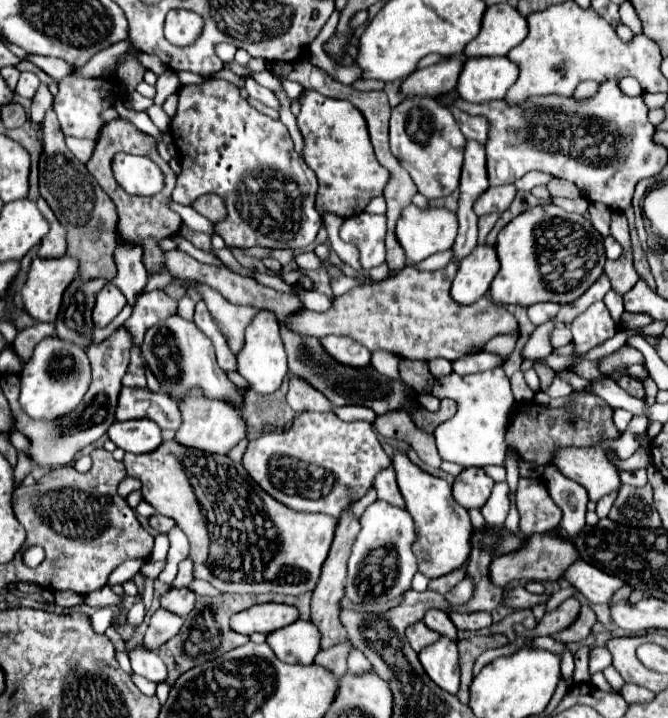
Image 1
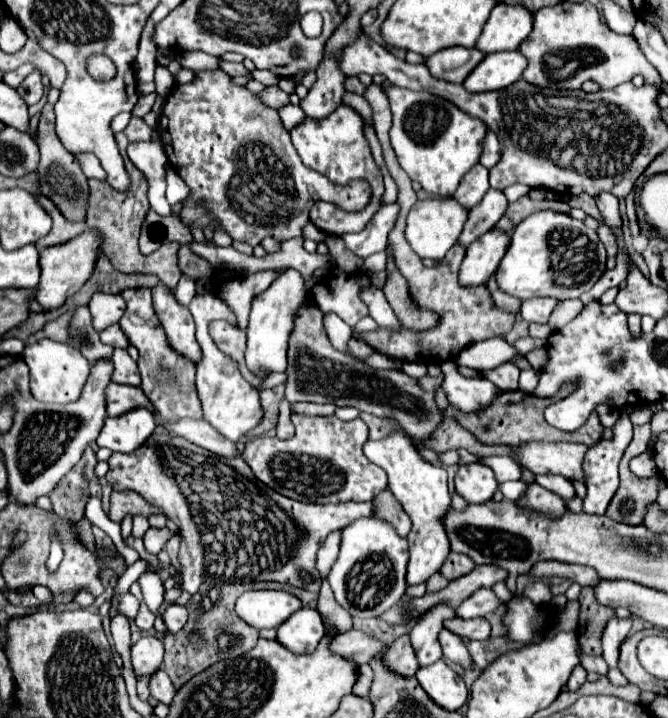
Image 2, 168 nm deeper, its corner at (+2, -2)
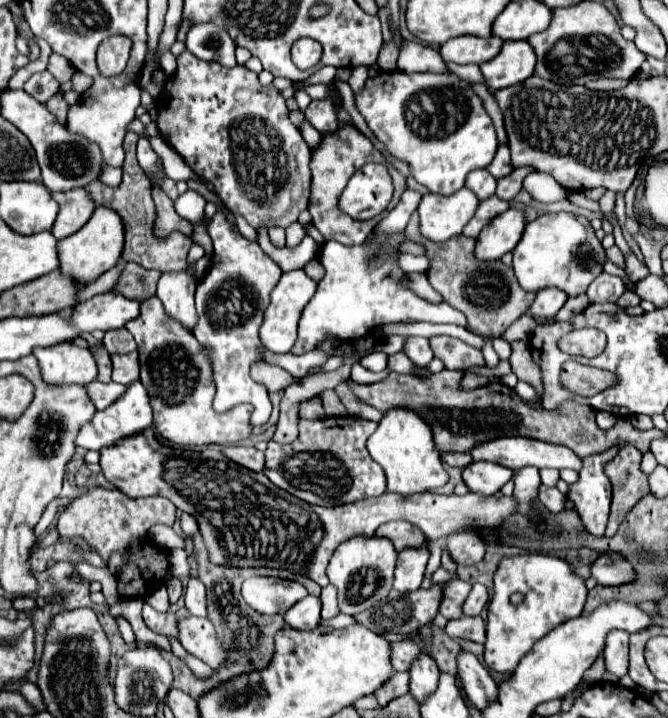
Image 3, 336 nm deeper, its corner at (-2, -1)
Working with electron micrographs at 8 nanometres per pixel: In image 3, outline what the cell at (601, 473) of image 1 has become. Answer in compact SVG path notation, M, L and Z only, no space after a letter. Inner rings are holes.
M501 437L471 451L473 461L493 461L511 470L533 466L539 470L545 467L557 470L569 467L579 471L583 467L583 461L571 449L527 437Z

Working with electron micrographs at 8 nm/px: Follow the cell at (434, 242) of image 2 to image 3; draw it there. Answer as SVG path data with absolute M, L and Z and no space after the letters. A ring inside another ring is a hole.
M465 187L451 197L429 193L419 203L419 231L429 241L445 243L447 239L463 233L463 227L473 217L477 205L477 197Z

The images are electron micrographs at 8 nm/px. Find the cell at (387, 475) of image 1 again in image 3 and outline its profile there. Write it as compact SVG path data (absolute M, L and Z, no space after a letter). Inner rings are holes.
M389 521L383 527L379 527L375 531L375 535L389 537L395 543L397 551L401 551L405 547L419 547L427 541L427 537L415 525L411 525L407 521Z

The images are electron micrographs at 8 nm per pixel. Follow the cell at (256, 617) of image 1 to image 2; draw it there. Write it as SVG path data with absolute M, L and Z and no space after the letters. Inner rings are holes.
M249 590L237 598L237 614L255 628L279 628L303 604L283 590Z

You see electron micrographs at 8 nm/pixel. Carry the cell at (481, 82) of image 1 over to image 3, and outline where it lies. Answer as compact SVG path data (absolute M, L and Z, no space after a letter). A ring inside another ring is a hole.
M505 41L499 55L481 65L481 73L491 89L503 89L531 77L535 53L527 41Z

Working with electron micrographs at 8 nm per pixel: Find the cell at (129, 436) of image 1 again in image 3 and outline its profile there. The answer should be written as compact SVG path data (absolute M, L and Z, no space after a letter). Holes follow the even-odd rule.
M135 381L127 387L127 391L121 399L117 399L111 407L97 411L95 417L81 427L75 443L77 443L77 447L101 451L103 447L111 447L111 443L119 443L119 439L127 439L127 435L135 435L139 431L145 431L151 425L153 425L153 411L149 405L147 391L139 381Z

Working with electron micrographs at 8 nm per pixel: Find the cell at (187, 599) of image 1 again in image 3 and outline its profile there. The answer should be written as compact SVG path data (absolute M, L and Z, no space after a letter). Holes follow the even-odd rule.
M185 617L179 621L179 641L187 653L199 657L209 667L219 667L225 661L225 649L217 641L215 629L205 617Z

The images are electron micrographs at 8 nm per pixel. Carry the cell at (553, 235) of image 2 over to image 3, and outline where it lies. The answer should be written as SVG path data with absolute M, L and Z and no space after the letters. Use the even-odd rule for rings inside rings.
M547 213L527 223L521 241L513 249L513 271L519 285L527 291L541 291L543 287L557 287L569 297L587 291L591 281L603 273L605 249L595 237L595 231L585 217L571 213Z

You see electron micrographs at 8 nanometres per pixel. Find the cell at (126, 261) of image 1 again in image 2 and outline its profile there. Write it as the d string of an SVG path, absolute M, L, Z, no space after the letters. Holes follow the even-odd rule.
M131 288L131 290L123 292L121 296L127 302L127 310L125 310L123 318L119 320L119 326L125 332L125 336L131 340L131 344L139 350L137 364L139 364L139 372L143 378L141 390L153 404L155 414L161 418L159 424L161 422L177 422L181 418L201 420L203 410L201 410L201 400L199 400L197 388L195 388L195 364L189 358L185 358L183 354L179 356L179 352L171 348L167 334L153 310L151 290L149 288Z

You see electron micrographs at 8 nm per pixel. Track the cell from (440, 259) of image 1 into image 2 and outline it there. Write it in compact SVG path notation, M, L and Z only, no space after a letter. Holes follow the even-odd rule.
M491 188L483 196L483 200L475 208L469 210L469 220L465 222L465 228L459 236L459 244L469 246L479 236L489 232L499 222L499 218L505 214L505 210L507 210L507 198L503 196L503 192Z

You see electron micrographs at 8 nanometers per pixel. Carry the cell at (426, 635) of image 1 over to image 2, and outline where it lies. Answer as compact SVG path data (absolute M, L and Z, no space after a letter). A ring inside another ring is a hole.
M399 636L391 646L389 652L383 656L383 666L391 670L393 674L399 674L403 678L415 676L419 664L415 660L409 636Z

